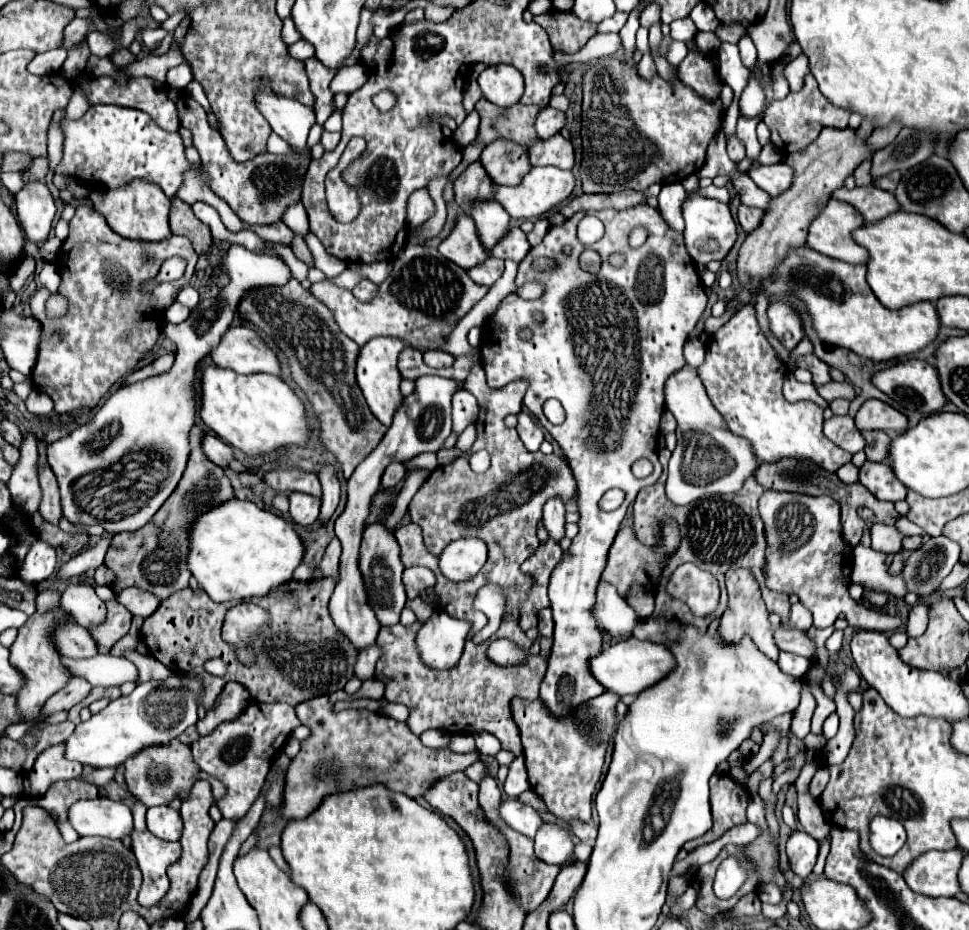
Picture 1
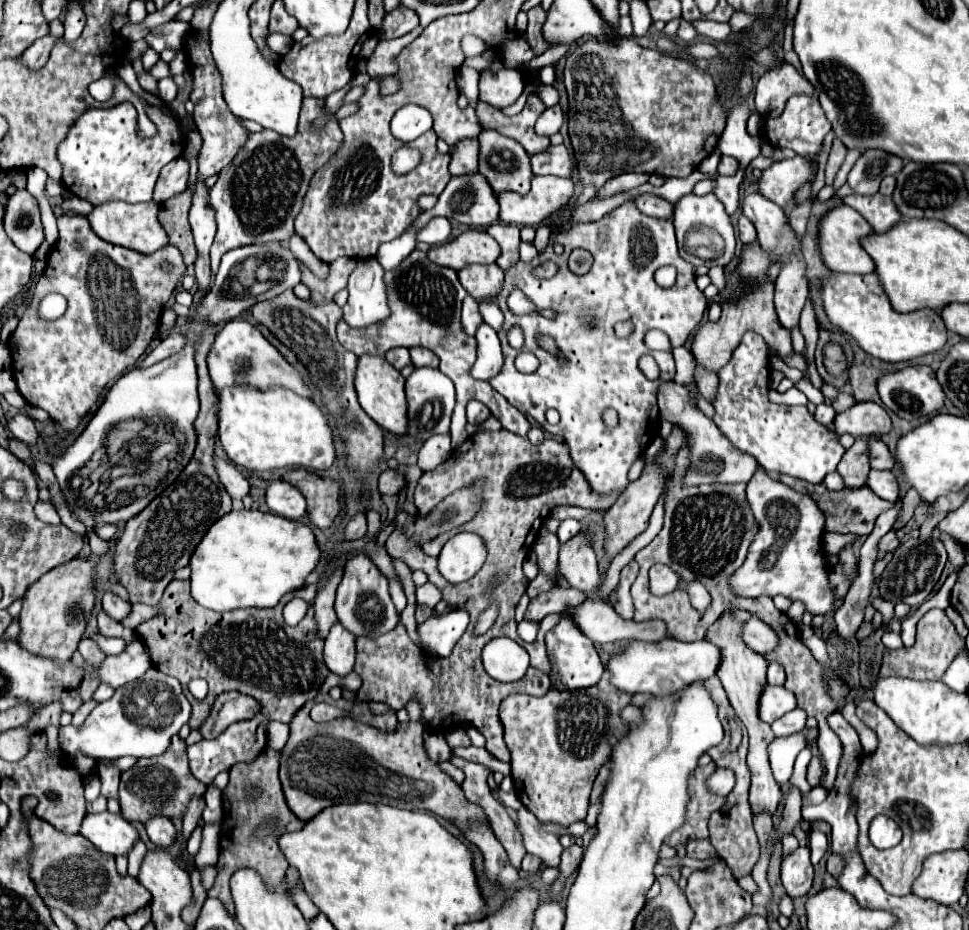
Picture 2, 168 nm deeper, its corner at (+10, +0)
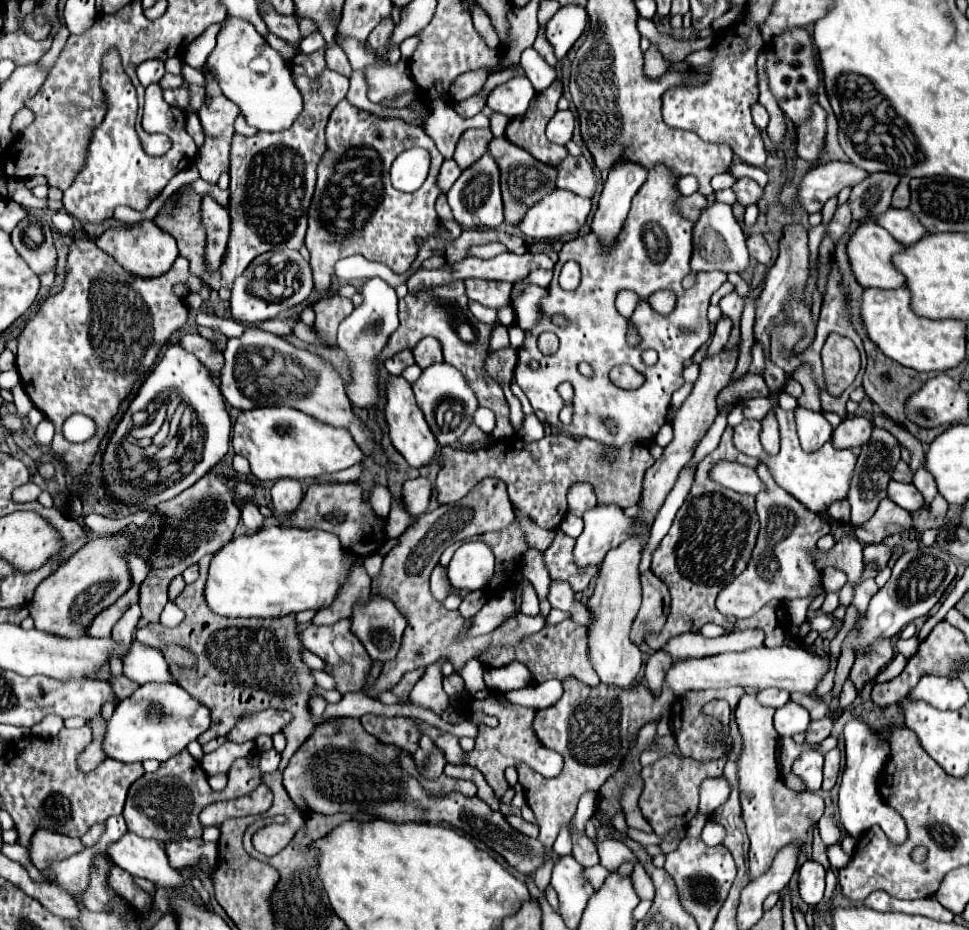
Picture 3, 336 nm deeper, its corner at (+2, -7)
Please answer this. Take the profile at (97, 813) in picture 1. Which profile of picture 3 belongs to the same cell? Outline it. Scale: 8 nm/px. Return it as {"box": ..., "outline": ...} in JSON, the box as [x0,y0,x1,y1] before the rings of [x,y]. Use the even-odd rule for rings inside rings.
{"box":[109,833,183,891],"outline":[[[127,833],[121,841],[109,847],[109,857],[133,877],[141,877],[169,891],[183,889],[183,877],[175,871],[165,855],[165,849],[155,839],[143,839]]]}

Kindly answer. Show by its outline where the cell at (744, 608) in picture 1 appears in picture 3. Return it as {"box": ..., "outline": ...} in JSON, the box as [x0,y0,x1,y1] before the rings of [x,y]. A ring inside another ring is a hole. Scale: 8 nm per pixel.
{"box":[735,689,825,881],"outline":[[[749,689],[747,695],[741,697],[735,721],[741,735],[741,755],[737,761],[737,781],[739,781],[739,795],[741,795],[741,813],[743,821],[751,839],[749,851],[749,865],[751,865],[751,881],[761,877],[767,871],[767,865],[775,859],[775,853],[785,845],[797,843],[803,851],[807,843],[807,831],[811,825],[819,821],[823,815],[825,803],[817,793],[793,793],[783,783],[783,777],[777,767],[777,747],[779,747],[779,733],[773,727],[775,709],[763,707],[757,703],[757,691]]]}

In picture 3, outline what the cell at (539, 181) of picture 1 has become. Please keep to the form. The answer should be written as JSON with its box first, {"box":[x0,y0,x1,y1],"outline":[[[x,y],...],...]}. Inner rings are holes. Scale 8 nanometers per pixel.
{"box":[519,189,591,241],"outline":[[[555,189],[527,211],[519,229],[535,241],[557,241],[577,233],[585,225],[589,211],[591,199]]]}

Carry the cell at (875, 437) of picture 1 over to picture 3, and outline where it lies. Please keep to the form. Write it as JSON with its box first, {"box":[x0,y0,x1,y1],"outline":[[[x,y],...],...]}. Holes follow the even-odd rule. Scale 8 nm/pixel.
{"box":[893,461,913,483],"outline":[[[899,461],[897,467],[895,467],[895,471],[893,471],[893,479],[901,481],[901,483],[911,483],[911,479],[913,479],[911,467],[905,461]]]}

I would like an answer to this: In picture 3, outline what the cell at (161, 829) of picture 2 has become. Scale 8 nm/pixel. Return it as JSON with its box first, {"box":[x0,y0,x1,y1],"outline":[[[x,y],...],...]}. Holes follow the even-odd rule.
{"box":[165,839,217,875],"outline":[[[183,839],[165,845],[169,863],[173,869],[199,869],[199,861],[207,859],[207,873],[211,875],[215,867],[217,847],[215,843],[205,843],[203,839]]]}

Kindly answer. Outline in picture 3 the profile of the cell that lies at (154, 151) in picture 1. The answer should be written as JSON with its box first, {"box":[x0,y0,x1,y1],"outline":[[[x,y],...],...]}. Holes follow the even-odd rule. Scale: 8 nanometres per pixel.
{"box":[63,49,197,223],"outline":[[[109,49],[103,55],[101,65],[101,89],[107,101],[107,115],[103,123],[93,131],[91,145],[87,151],[87,163],[83,173],[75,183],[63,193],[63,205],[69,215],[87,223],[101,223],[113,217],[117,205],[127,205],[133,209],[147,209],[151,197],[155,197],[169,183],[173,175],[189,167],[197,157],[197,145],[185,131],[185,113],[171,109],[171,141],[173,147],[163,157],[149,157],[141,149],[139,135],[135,131],[137,115],[137,95],[131,79],[121,67],[121,57],[117,49]]]}

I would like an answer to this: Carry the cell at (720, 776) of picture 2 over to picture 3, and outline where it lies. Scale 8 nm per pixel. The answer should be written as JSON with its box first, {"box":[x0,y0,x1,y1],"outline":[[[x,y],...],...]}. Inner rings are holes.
{"box":[699,777,729,817],"outline":[[[723,777],[715,779],[705,779],[699,787],[699,813],[709,817],[715,807],[723,805],[729,797],[729,785]]]}

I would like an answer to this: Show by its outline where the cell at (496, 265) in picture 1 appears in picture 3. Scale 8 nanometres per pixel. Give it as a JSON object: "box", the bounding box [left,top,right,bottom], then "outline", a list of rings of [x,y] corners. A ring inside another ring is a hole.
{"box":[465,279,511,309],"outline":[[[467,279],[465,289],[467,297],[479,301],[485,307],[499,309],[501,305],[509,305],[511,283],[505,281],[483,281],[483,279]]]}

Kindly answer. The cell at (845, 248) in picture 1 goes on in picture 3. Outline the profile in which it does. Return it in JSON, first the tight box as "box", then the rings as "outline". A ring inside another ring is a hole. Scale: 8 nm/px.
{"box":[847,221,905,289],"outline":[[[873,221],[863,223],[853,233],[853,237],[847,245],[847,255],[851,259],[853,273],[855,273],[857,281],[863,287],[879,287],[879,289],[899,289],[905,285],[905,277],[891,263],[893,255],[899,251],[903,251],[903,245],[899,245],[899,241],[895,241],[889,231],[885,231],[881,225],[873,223]]]}

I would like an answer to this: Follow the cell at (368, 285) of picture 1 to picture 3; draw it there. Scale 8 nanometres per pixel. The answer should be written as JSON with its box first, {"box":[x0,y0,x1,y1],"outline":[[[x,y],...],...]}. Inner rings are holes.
{"box":[337,277,399,409],"outline":[[[379,277],[367,279],[361,285],[361,293],[363,293],[365,299],[363,299],[363,303],[359,307],[355,307],[355,311],[347,317],[347,321],[343,321],[339,325],[337,343],[339,343],[339,349],[345,351],[345,355],[349,359],[351,377],[349,377],[349,383],[347,383],[345,391],[347,391],[347,397],[351,401],[351,405],[359,407],[359,409],[371,409],[379,401],[377,357],[383,351],[383,347],[387,345],[391,333],[399,325],[399,319],[397,319],[397,295],[395,295],[395,289],[389,287]]]}

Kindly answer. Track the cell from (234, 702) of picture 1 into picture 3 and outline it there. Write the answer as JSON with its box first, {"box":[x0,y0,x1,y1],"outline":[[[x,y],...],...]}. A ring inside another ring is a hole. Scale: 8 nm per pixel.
{"box":[227,709,291,743],"outline":[[[265,709],[261,713],[243,717],[239,725],[227,735],[227,739],[235,743],[245,743],[255,741],[259,735],[275,735],[287,727],[287,721],[291,721],[291,713],[279,709]]]}

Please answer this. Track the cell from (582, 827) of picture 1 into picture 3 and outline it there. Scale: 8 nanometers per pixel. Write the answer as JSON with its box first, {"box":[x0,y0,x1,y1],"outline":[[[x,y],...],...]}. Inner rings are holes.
{"box":[553,827,572,855],"outline":[[[563,827],[559,831],[559,835],[553,844],[553,850],[558,855],[571,855],[572,853],[572,840],[571,835],[569,835],[569,827]]]}

